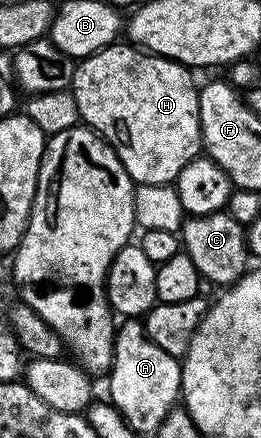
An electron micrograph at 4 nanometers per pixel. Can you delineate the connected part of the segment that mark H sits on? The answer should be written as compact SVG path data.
M117 42L77 63L70 93L77 104L79 119L116 151L132 181L137 185L171 185L182 166L202 152L200 94L192 76L193 73L177 60L153 56L128 42Z

